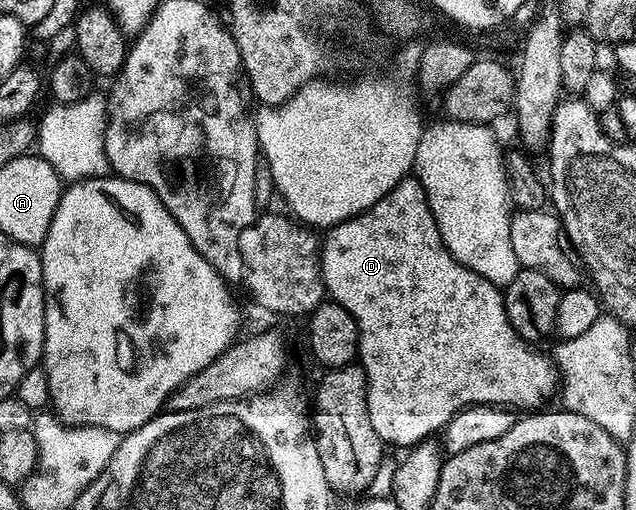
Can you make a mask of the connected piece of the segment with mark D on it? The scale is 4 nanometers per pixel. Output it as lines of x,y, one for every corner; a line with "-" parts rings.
406,178
390,194
386,194
372,208
367,208
360,216
351,216
343,220
335,228
327,229
322,240
322,255
320,258
320,270
324,273
324,287
327,295
335,303
340,304
352,315
354,322
360,331
360,351
358,363
364,369
368,379
368,409
370,410
370,423
374,426
374,434
383,440
385,445
408,444
415,446
429,439
431,432
439,433
450,418
464,408
473,406
503,406
508,410
540,410
552,395
558,392
558,369
551,359
548,360
539,352
539,347
533,346
529,341
521,338
510,326
504,309
504,293
495,284
491,284
486,278
474,274
466,266
462,266
446,250
442,238
438,234
438,226
434,222
434,214
428,205
428,199
424,194
424,188
415,178

